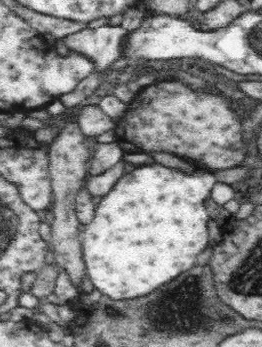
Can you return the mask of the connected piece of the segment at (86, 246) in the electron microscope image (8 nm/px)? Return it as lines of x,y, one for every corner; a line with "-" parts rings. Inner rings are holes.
160,164
144,165
135,168
132,173
122,176
120,181
114,184
114,187
108,191
108,193
102,196
100,205
96,206
94,213
94,219
85,224
86,228
81,232
81,252
82,259
86,271
84,275
90,279
90,283
94,285
96,291
100,291
103,296
106,296
114,301
126,301
128,299
138,299
138,297
146,297
150,293
154,293
156,289
160,289
162,285
170,283
174,277
178,277
180,273
188,271
192,267
192,263
196,261
196,255
208,245
208,233
206,233
206,223
208,223
208,211
202,209
202,199
208,197
210,189
217,181
214,179
214,175
210,173
204,173
204,171
196,171
194,175
184,175
180,171
172,171
168,167
163,167

